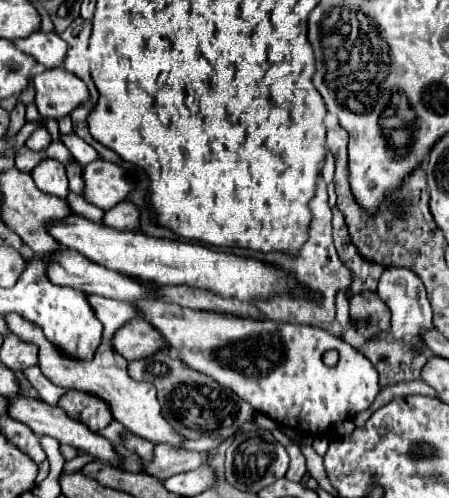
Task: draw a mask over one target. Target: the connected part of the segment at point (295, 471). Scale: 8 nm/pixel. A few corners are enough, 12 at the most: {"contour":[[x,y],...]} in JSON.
{"contour":[[289,445],[291,467],[287,471],[289,481],[301,481],[307,467],[305,457],[297,445]]}

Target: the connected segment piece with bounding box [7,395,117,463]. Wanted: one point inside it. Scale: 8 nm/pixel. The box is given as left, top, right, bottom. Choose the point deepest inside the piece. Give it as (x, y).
(44, 419)

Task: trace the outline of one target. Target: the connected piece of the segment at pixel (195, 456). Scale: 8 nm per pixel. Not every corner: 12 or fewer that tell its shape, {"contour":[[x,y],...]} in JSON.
{"contour":[[155,445],[143,471],[159,481],[197,469],[205,453]]}

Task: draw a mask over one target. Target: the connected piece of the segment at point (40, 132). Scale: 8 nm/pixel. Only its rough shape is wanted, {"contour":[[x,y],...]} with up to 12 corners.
{"contour":[[35,129],[27,147],[41,151],[51,143],[47,129]]}

